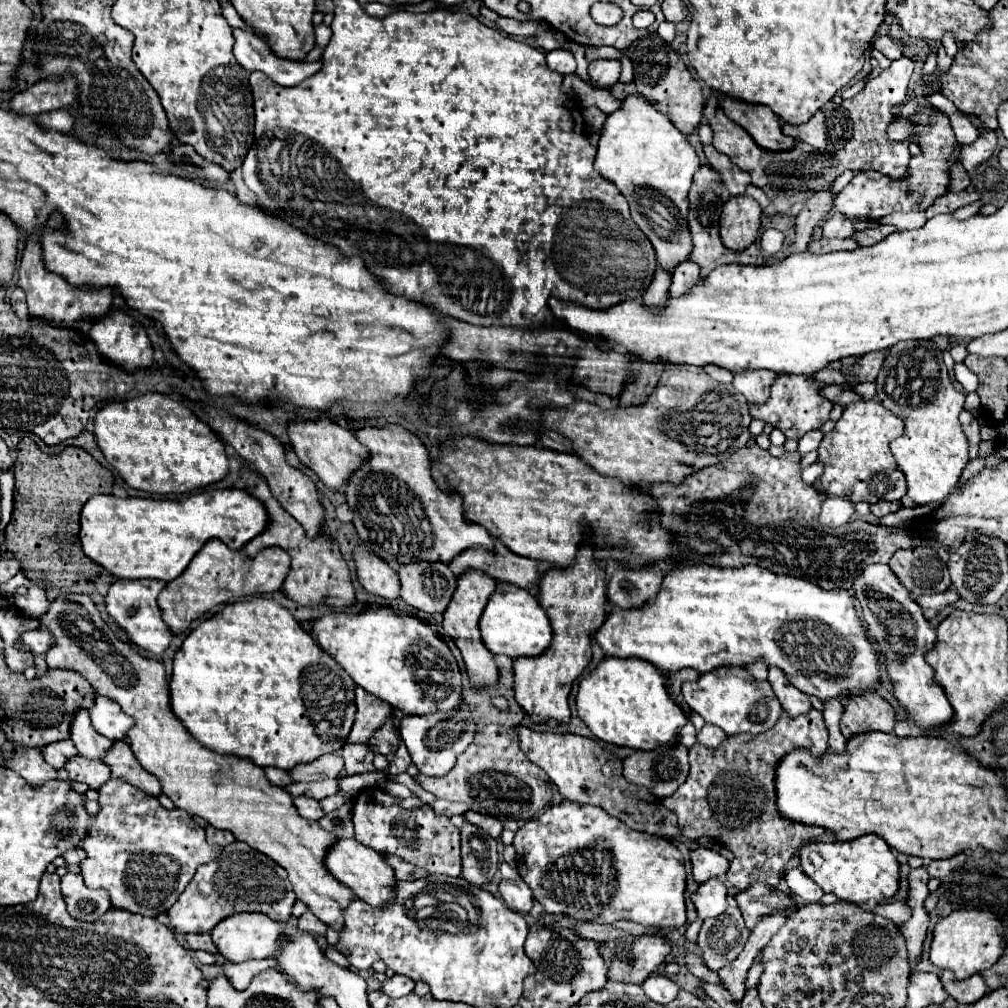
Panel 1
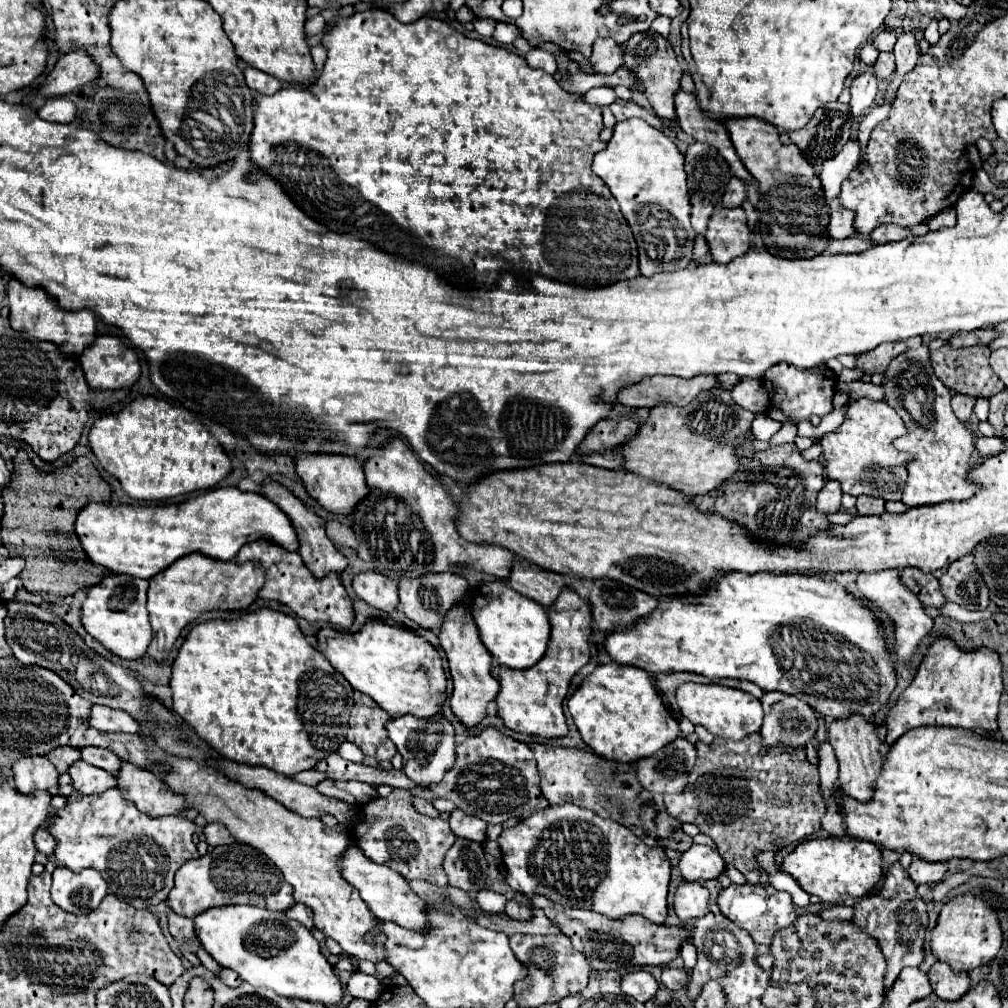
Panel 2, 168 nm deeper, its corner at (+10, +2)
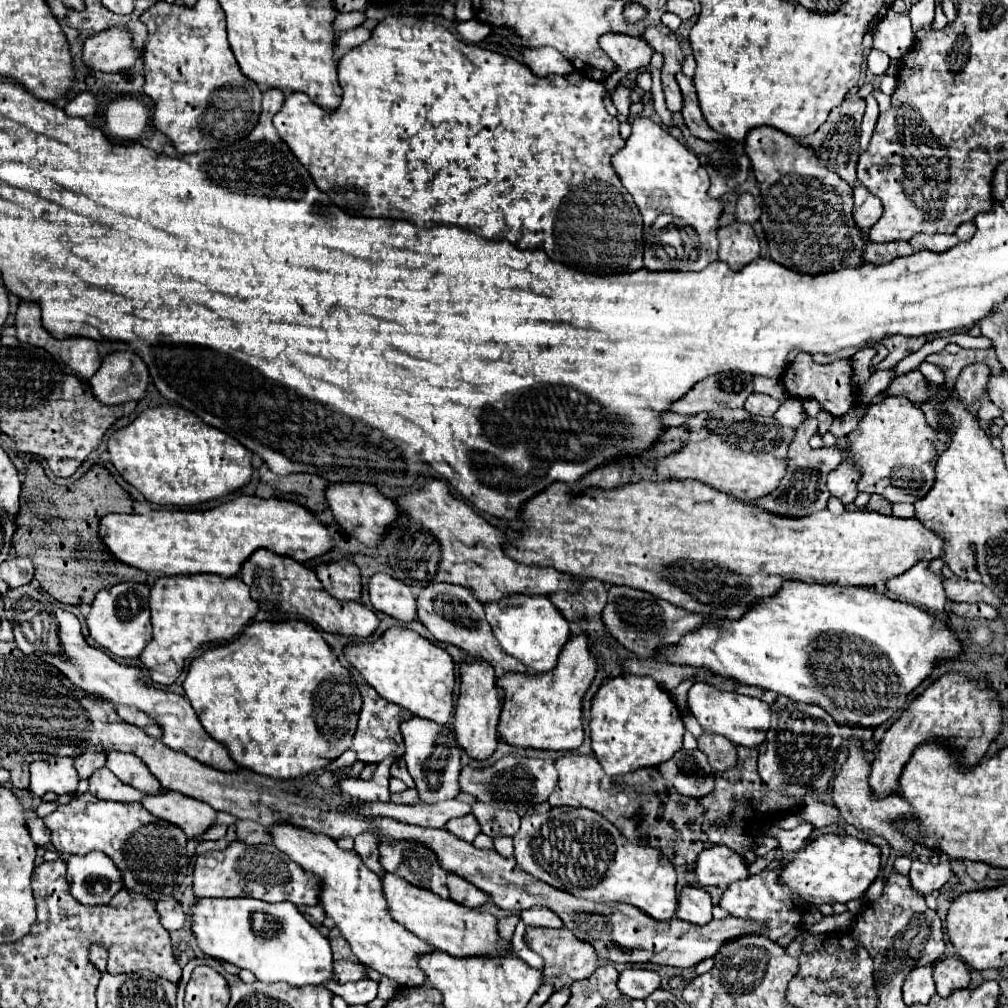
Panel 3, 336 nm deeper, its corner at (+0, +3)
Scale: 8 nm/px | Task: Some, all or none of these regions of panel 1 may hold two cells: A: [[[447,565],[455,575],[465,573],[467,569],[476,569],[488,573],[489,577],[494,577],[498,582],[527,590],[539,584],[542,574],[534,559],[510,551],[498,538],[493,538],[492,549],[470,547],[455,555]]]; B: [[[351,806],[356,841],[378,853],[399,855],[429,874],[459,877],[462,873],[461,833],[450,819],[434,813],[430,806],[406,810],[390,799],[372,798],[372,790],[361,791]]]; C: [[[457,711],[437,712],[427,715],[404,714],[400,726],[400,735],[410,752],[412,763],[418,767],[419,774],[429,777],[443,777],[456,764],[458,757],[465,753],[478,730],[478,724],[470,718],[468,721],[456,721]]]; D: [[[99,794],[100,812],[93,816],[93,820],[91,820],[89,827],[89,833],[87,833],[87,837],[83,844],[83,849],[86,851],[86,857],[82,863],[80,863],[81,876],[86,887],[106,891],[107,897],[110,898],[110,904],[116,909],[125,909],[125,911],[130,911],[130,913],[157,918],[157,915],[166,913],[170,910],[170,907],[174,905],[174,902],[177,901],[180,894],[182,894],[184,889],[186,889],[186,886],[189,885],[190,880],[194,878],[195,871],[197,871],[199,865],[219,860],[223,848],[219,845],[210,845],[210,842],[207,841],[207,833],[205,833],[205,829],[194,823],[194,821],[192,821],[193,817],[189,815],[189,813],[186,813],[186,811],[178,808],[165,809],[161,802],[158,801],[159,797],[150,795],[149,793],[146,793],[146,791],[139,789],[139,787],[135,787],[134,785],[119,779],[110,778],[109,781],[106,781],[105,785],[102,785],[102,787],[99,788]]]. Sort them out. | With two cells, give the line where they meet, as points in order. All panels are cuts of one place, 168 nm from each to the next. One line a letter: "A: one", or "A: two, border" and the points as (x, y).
A: one
B: one
C: one
D: one

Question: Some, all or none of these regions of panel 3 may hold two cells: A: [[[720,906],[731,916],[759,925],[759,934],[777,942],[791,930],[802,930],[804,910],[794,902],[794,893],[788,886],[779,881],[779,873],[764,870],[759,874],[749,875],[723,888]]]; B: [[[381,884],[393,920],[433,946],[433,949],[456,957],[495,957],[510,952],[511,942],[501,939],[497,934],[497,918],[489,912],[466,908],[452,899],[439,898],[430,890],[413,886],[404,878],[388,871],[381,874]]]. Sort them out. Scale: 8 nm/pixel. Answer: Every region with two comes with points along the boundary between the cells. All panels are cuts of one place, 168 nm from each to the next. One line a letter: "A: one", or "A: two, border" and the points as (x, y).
A: one
B: one

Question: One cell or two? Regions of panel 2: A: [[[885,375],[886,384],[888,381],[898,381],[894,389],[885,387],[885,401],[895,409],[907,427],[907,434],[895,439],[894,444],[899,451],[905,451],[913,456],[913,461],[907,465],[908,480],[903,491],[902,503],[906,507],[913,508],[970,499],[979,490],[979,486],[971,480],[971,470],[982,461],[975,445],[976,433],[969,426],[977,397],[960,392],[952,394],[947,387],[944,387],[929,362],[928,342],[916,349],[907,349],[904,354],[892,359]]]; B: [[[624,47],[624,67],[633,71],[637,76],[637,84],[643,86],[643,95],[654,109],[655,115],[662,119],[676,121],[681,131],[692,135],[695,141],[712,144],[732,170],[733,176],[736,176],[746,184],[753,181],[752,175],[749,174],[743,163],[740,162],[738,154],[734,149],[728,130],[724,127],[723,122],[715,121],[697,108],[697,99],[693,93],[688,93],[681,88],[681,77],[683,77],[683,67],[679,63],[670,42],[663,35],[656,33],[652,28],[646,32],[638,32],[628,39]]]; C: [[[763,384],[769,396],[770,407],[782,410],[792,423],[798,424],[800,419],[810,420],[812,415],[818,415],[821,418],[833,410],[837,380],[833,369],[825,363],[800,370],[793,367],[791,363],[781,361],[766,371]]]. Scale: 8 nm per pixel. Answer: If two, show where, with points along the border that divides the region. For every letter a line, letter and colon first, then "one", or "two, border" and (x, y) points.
A: two, border (951, 393), (951, 409), (964, 423), (968, 424)
B: two, border (680, 87), (674, 95), (676, 120)
C: one

